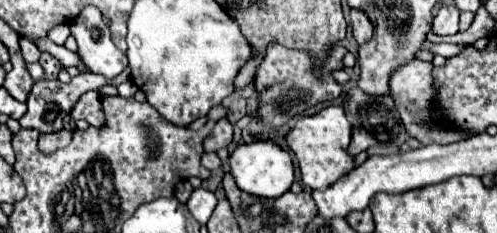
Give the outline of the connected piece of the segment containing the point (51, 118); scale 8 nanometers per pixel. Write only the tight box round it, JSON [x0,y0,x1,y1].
[19,68,131,134]

